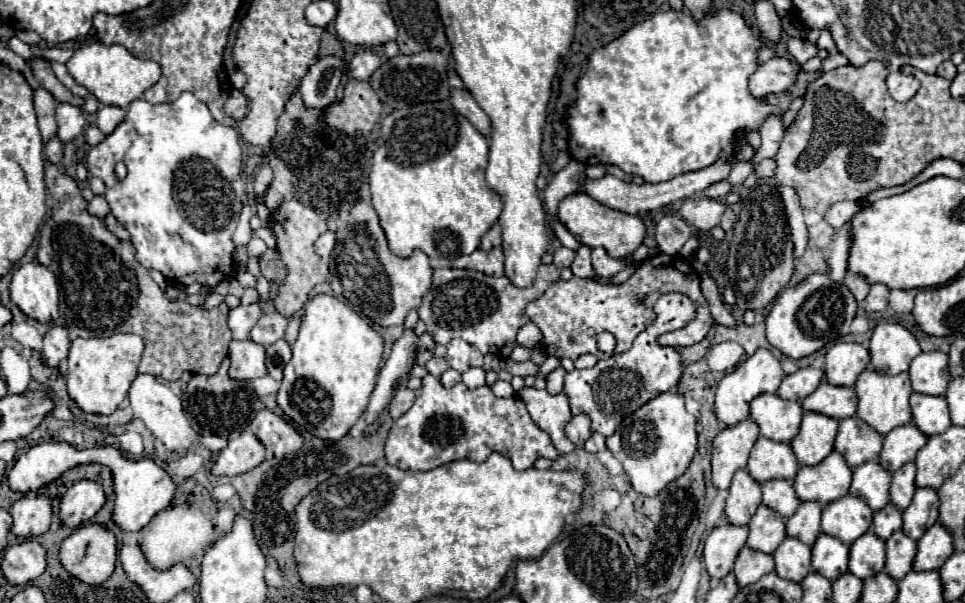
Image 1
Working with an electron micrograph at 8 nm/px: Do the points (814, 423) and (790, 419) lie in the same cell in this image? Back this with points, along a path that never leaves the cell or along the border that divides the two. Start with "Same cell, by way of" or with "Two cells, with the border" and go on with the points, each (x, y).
Two cells, with the border (790, 445), (792, 443), (792, 440), (798, 435), (798, 432), (800, 431), (800, 426), (805, 411)

